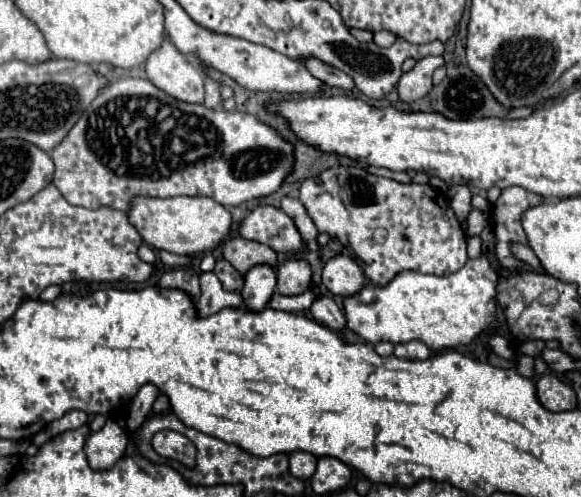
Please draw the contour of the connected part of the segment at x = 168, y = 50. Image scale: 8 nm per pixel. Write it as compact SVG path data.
M164 41L146 61L148 79L164 93L186 103L204 103L204 77L170 41Z

